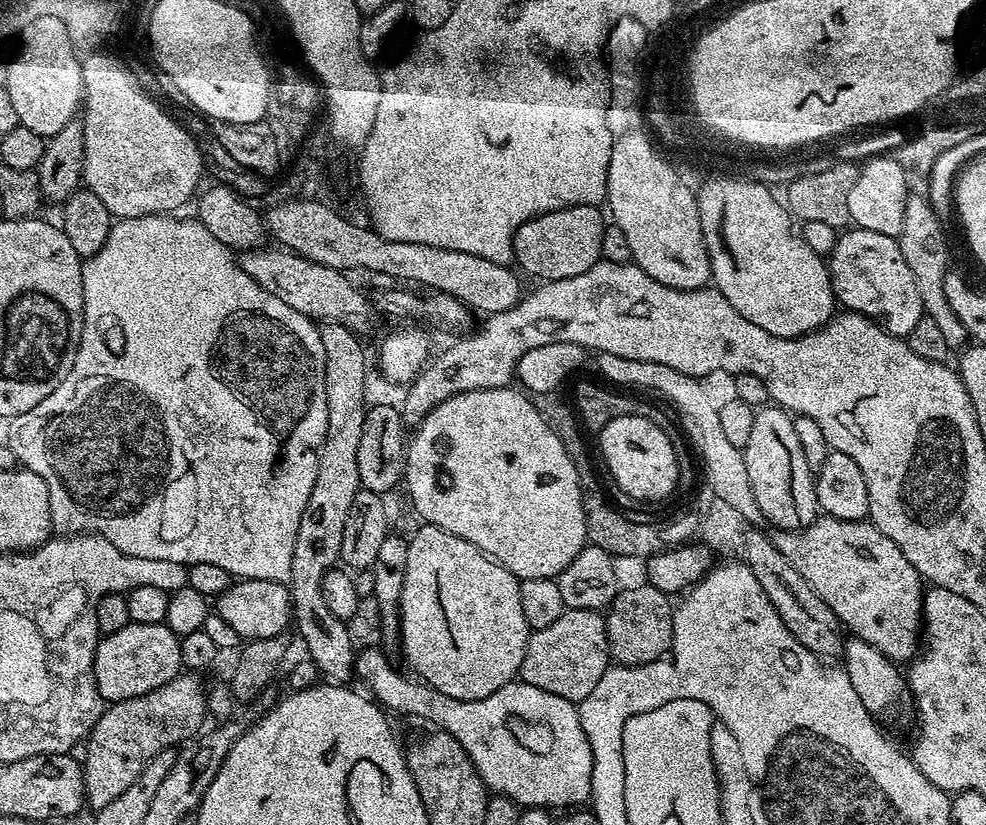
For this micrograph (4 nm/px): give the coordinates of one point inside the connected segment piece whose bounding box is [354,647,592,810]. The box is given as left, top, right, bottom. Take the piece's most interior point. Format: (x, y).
(529, 746)

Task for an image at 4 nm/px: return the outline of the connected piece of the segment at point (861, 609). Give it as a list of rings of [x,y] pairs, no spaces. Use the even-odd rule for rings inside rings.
[[[821,515],[812,521],[810,526],[794,532],[777,531],[775,544],[786,561],[802,574],[802,578],[817,592],[822,601],[830,606],[845,629],[853,637],[870,642],[886,658],[893,662],[908,662],[917,655],[918,641],[922,636],[922,613],[924,611],[925,581],[910,566],[910,562],[868,520],[839,520],[833,516]]]

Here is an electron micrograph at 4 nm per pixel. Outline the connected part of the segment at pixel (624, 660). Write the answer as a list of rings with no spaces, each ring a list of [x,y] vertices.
[[[646,583],[638,588],[630,588],[630,589],[619,589],[616,593],[614,599],[612,599],[611,603],[608,605],[604,617],[607,622],[607,644],[608,644],[608,653],[609,657],[615,662],[618,663],[621,667],[632,667],[634,665],[644,665],[644,664],[653,664],[662,660],[672,648],[673,642],[673,618],[675,616],[674,606],[671,605],[669,600],[669,595],[665,592],[658,590],[652,584]]]

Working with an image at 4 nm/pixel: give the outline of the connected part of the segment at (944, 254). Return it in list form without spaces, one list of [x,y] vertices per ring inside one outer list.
[[[909,194],[906,198],[906,214],[902,214],[902,230],[898,239],[902,258],[906,258],[906,266],[910,266],[910,274],[914,274],[914,282],[918,286],[918,294],[922,298],[926,315],[938,324],[949,349],[956,350],[969,339],[969,335],[962,322],[958,322],[958,314],[950,310],[950,302],[946,302],[944,279],[950,270],[950,264],[948,264],[948,240],[944,237],[944,228],[940,225],[940,219],[942,219],[941,213],[933,210],[932,202],[927,195]]]

